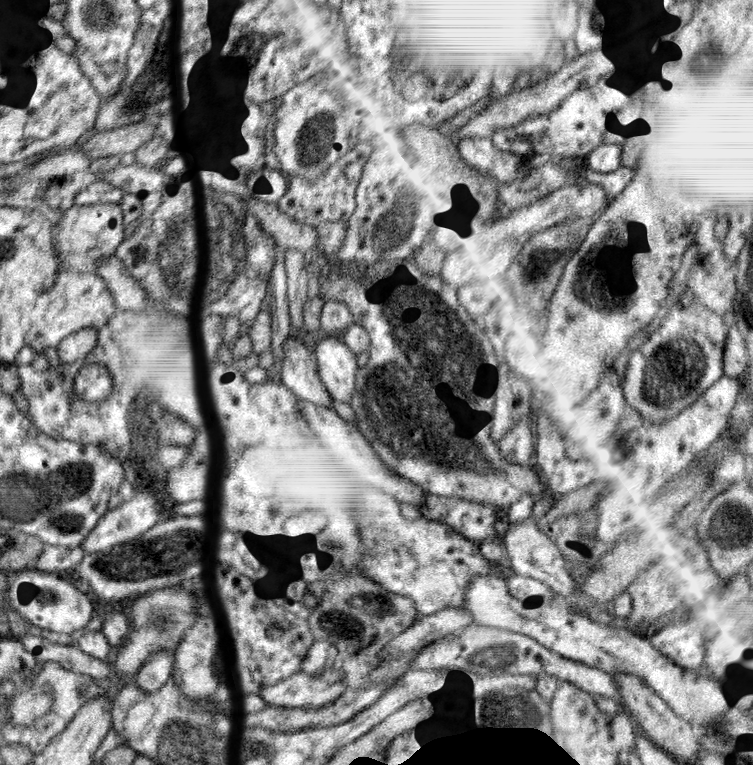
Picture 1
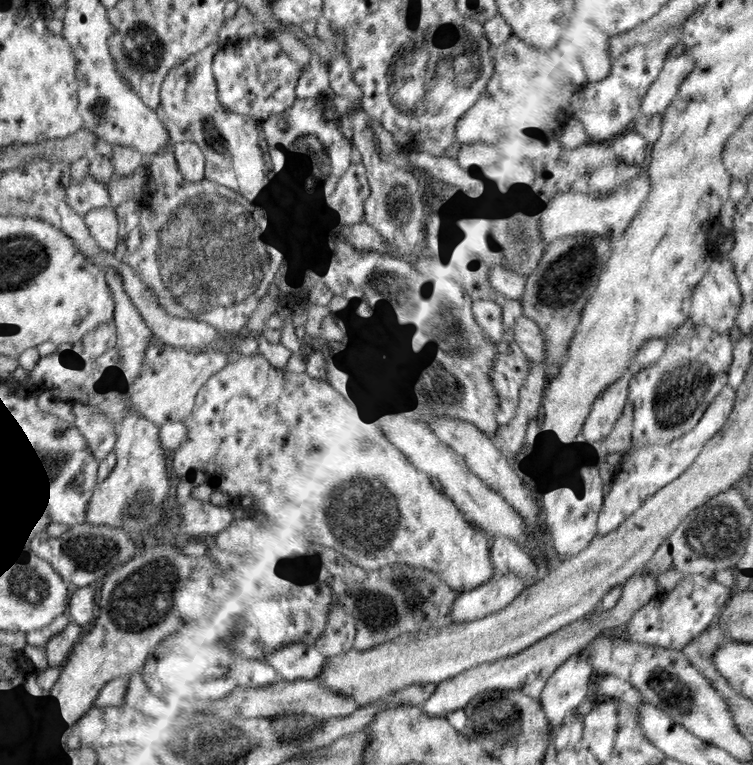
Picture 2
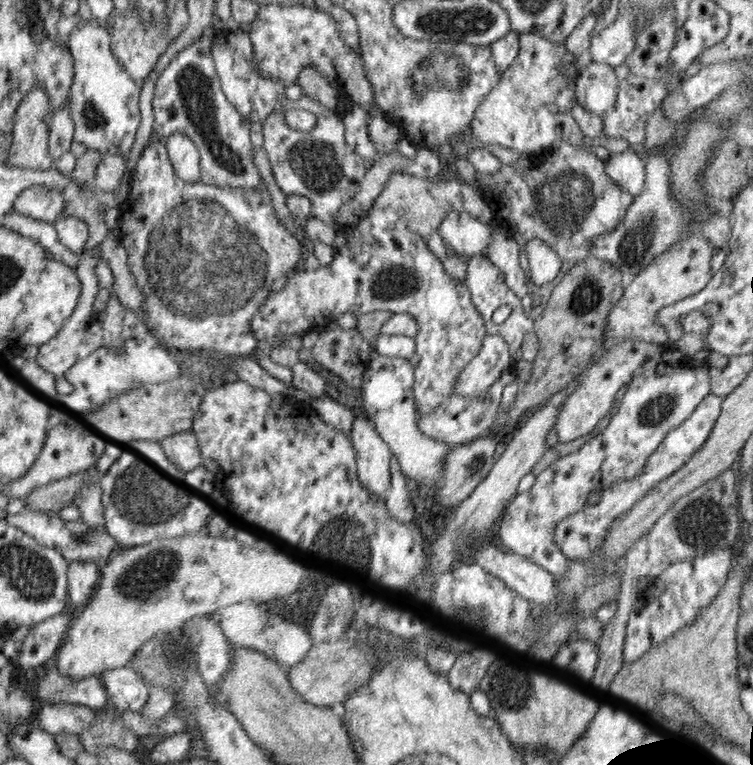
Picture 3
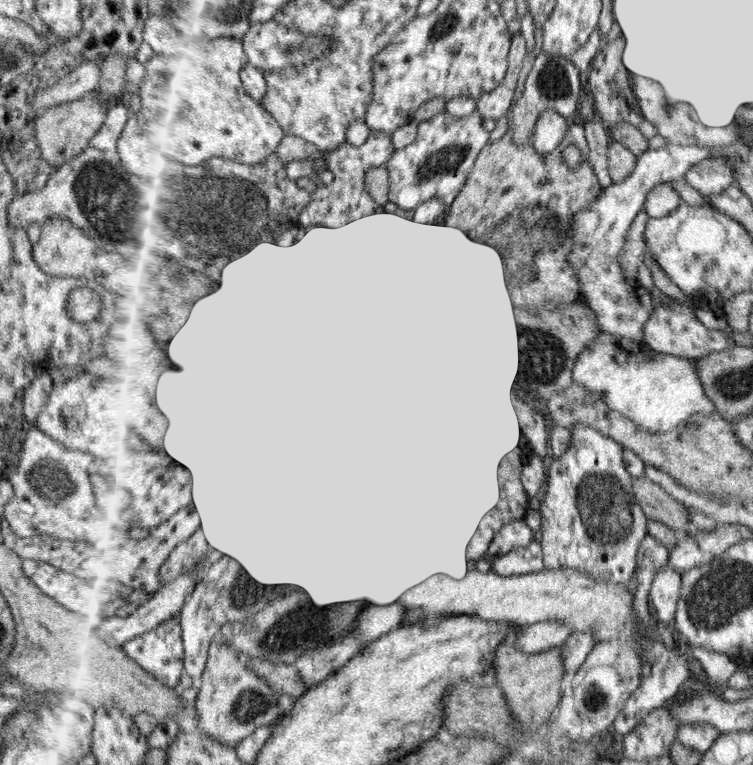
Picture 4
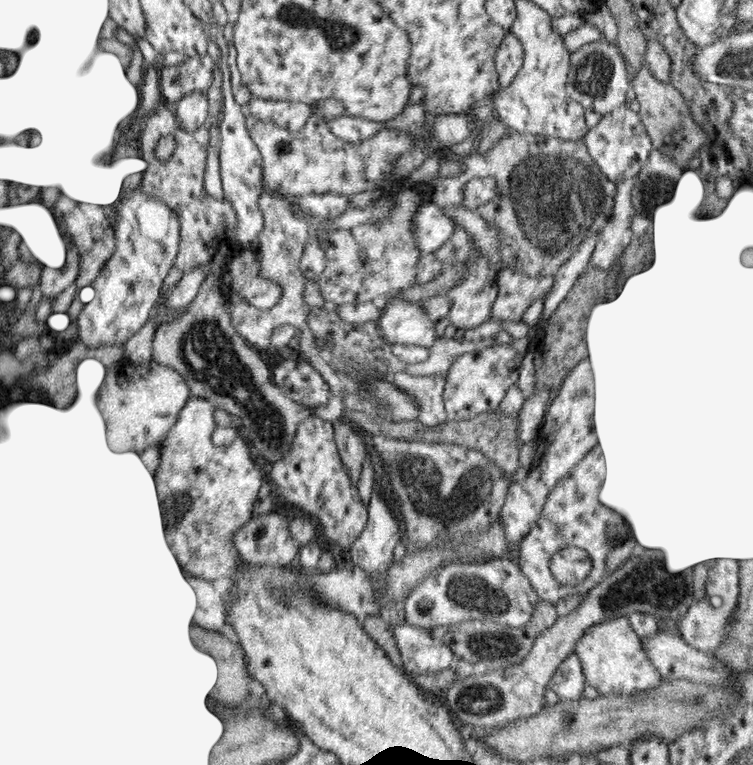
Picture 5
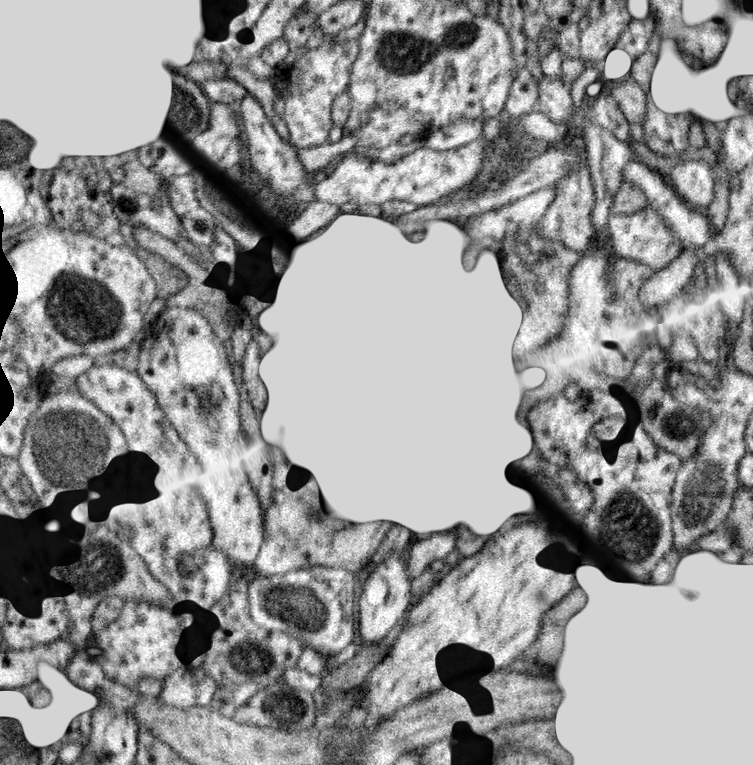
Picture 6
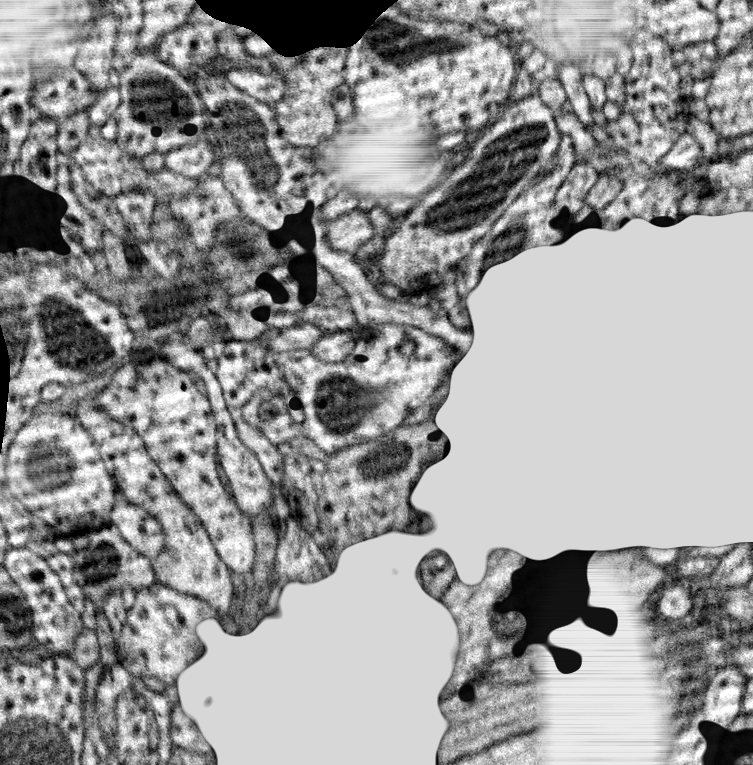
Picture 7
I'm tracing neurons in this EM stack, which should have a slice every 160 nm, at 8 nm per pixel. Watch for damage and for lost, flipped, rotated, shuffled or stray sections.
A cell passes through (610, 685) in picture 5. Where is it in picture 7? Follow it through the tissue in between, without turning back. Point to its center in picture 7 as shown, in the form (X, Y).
(167, 633)

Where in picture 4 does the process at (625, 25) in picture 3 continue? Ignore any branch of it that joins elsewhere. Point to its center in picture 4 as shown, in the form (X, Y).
(159, 36)

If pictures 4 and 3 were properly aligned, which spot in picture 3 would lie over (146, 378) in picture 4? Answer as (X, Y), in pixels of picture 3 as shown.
(600, 373)

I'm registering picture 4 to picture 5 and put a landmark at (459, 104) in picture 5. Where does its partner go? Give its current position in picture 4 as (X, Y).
(311, 134)

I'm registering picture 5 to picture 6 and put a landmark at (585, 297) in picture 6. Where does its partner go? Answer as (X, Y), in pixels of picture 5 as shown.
(160, 272)

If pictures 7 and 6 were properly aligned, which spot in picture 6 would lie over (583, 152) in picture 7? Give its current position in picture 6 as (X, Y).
(590, 162)

